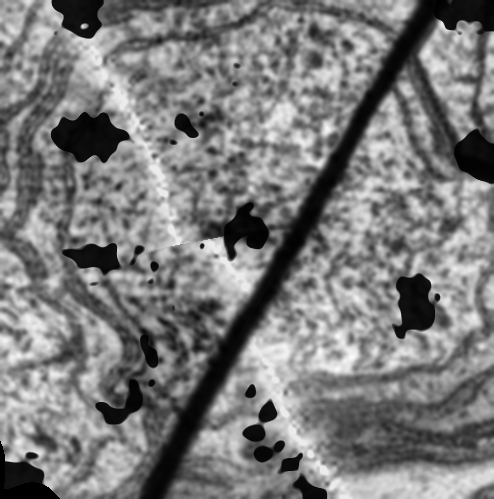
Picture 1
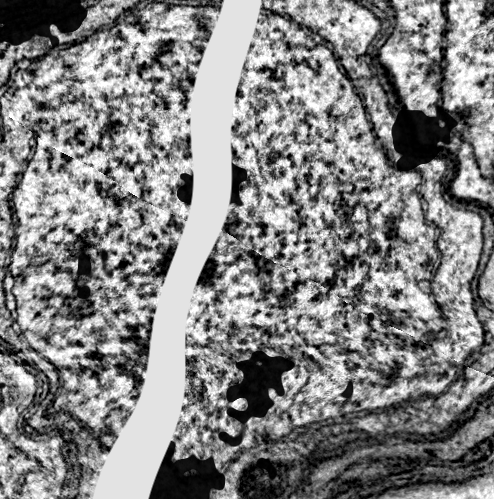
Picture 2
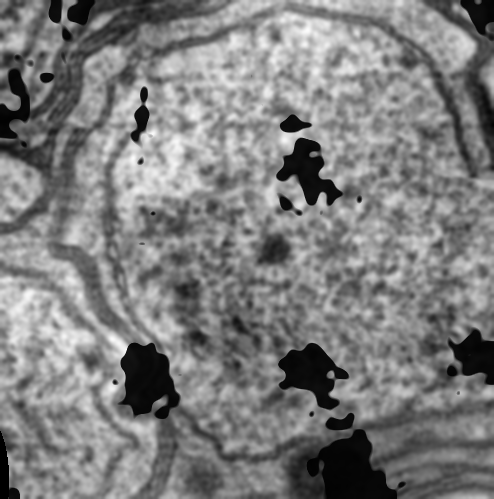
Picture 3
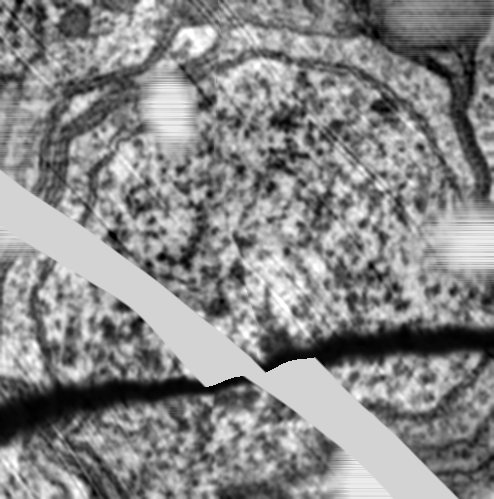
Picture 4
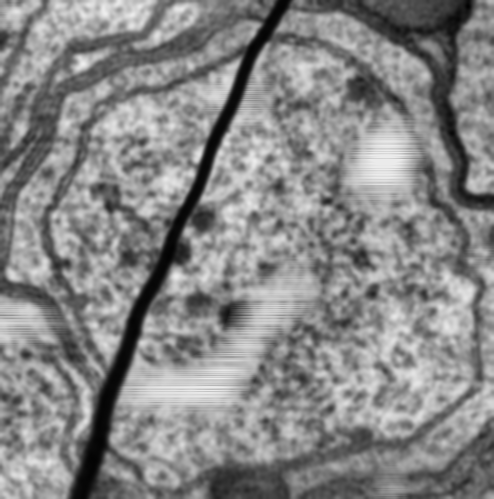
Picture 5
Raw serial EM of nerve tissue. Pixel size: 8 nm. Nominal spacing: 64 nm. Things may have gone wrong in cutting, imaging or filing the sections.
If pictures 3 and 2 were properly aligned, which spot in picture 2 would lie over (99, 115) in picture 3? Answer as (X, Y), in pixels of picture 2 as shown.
(26, 152)

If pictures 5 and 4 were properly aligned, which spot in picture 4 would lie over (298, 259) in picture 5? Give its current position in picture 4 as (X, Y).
(336, 292)

